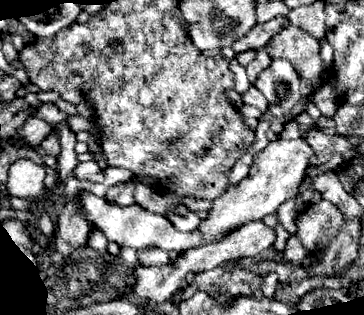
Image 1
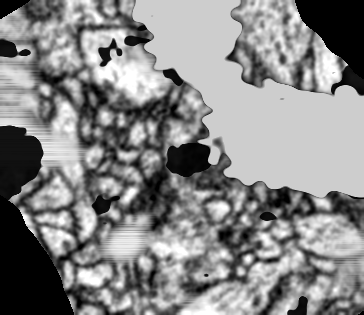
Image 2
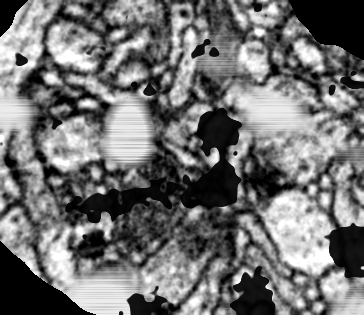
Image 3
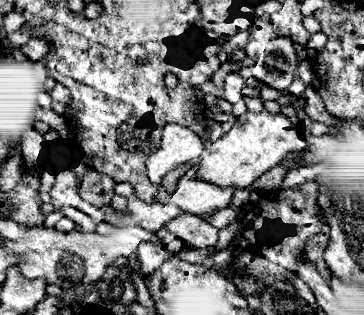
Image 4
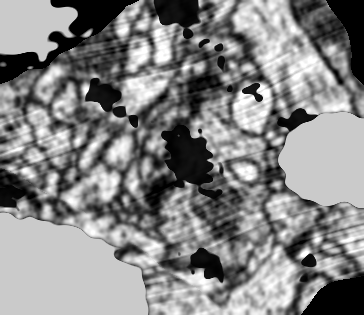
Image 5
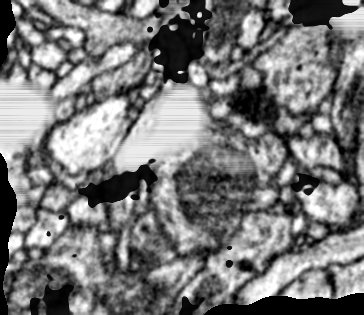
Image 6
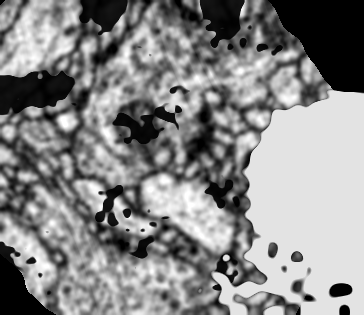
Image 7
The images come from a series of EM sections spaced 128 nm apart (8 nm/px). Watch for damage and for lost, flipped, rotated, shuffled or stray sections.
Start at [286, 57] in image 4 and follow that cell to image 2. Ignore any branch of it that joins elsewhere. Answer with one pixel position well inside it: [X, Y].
[94, 152]

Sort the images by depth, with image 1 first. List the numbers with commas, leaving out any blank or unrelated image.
1, 4, 7, 5, 2, 6, 3

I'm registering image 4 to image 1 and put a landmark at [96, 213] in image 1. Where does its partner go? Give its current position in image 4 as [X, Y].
[45, 189]

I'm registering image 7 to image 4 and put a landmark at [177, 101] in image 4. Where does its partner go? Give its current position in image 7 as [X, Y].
[194, 117]

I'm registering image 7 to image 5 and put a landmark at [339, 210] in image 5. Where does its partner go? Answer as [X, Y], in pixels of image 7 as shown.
[2, 126]

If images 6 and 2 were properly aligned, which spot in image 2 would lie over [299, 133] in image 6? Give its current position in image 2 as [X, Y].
[236, 240]

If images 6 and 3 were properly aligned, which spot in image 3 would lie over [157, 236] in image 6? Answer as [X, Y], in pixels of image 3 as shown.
[177, 258]

